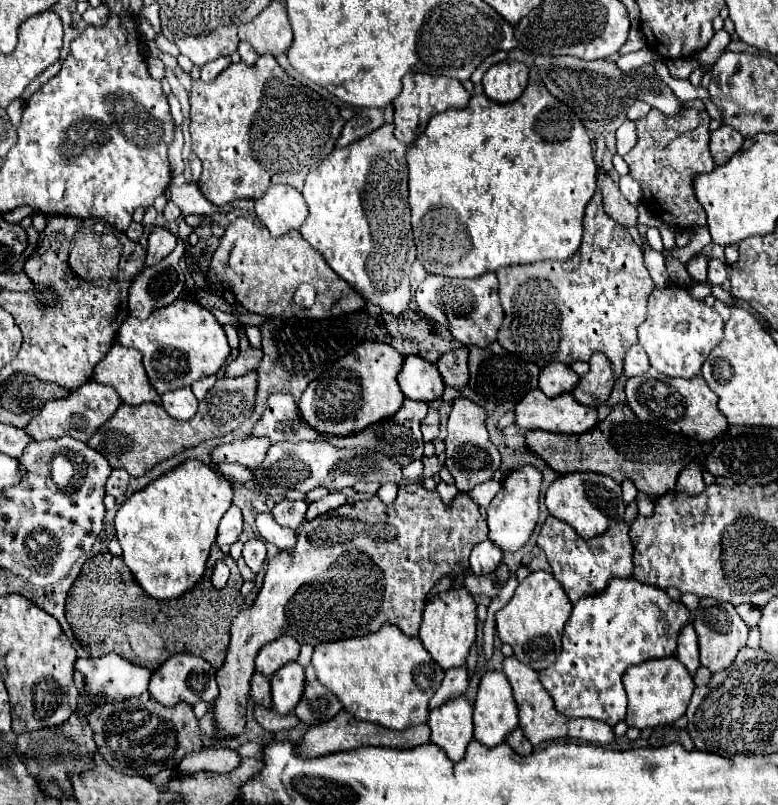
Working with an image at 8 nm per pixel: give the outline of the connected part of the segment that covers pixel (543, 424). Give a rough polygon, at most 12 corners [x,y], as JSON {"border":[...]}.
{"border":[[530,390],[516,402],[524,432],[582,434],[598,422],[596,408],[572,394],[548,398]]}

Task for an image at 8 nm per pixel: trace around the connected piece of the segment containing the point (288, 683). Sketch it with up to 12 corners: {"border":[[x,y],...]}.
{"border":[[282,666],[272,678],[272,702],[290,714],[304,688],[304,668]]}

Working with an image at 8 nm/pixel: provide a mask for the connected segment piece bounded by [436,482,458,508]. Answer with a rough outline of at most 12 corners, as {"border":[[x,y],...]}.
{"border":[[440,482],[436,486],[446,508],[458,494],[456,486]]}

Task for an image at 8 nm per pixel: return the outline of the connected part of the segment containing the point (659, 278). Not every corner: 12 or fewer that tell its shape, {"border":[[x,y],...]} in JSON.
{"border":[[644,248],[648,266],[656,288],[668,286],[668,272],[662,254]]}

